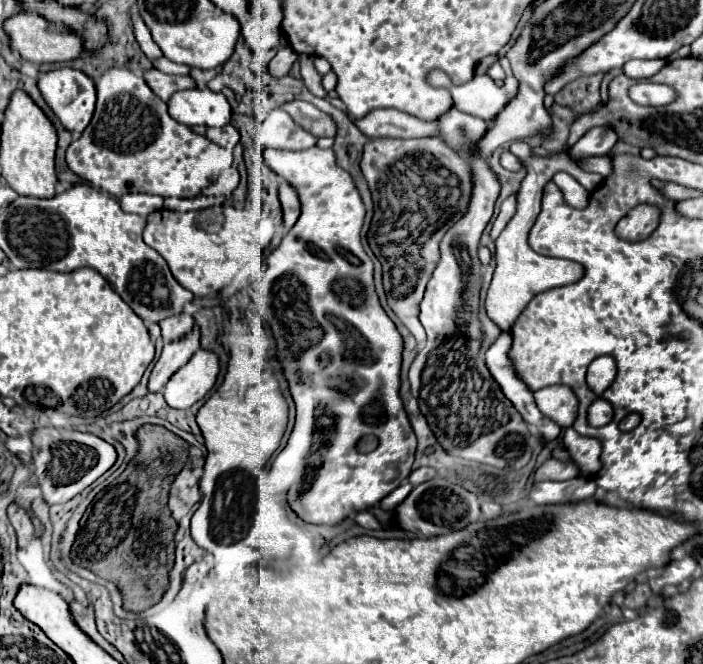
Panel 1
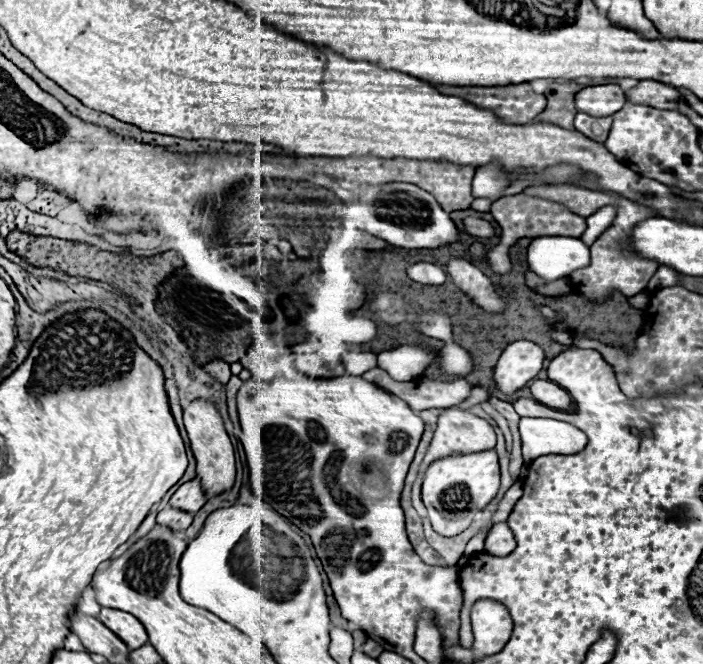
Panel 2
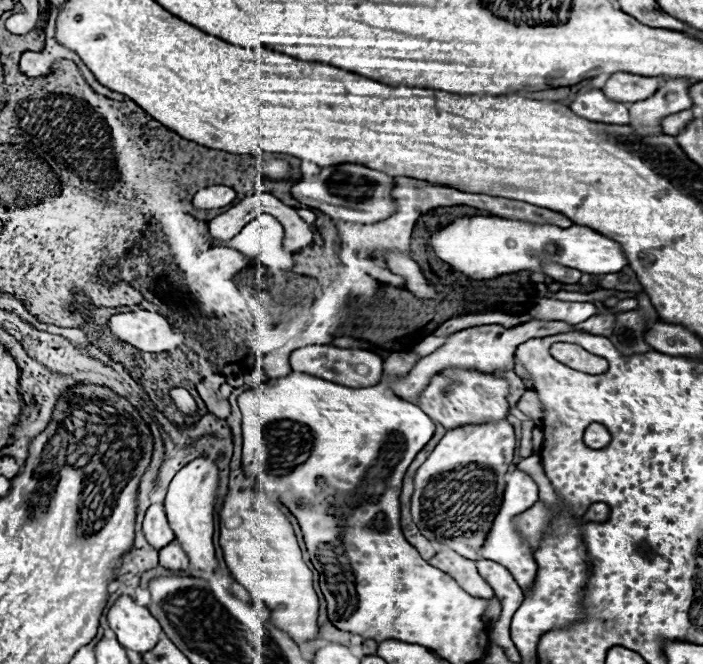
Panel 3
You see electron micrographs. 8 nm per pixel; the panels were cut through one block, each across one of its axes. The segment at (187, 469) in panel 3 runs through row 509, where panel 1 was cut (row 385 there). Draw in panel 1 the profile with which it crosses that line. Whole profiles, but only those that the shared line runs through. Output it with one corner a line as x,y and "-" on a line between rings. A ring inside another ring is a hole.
200,348
186,366
182,366
164,386
164,400
172,408
190,408
202,400
216,384
220,374
220,358
212,350

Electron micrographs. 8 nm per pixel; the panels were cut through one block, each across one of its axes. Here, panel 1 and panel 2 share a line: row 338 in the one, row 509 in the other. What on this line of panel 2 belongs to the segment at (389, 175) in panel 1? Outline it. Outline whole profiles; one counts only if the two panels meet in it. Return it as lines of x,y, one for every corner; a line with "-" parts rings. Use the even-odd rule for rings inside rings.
448,408
440,414
438,418
438,428
434,432
434,438
432,438
432,444
424,456
424,462
420,466
420,472
418,472
418,480
414,482
414,488
412,488
412,504
414,508
418,510
418,514
422,518
426,518
426,510
424,510
424,504
420,500
420,484
422,484
422,474
424,470
436,460
436,458
444,458
444,456
452,456
452,454
472,454
472,452
480,452
480,450
488,450
488,448
494,448
496,446
496,432
492,428
492,424
476,414
470,414
466,410
460,410
460,408

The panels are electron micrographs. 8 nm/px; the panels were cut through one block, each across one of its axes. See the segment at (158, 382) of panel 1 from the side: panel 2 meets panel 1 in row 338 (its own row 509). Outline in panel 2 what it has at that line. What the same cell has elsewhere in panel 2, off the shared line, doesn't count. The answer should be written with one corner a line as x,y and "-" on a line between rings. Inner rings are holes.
190,480
186,484
182,484
170,498
168,506
178,508
178,510
186,510
190,514
196,514
204,504
206,504
206,496
200,488
200,480

